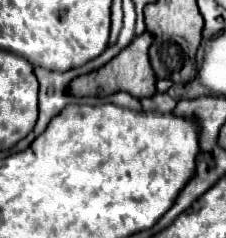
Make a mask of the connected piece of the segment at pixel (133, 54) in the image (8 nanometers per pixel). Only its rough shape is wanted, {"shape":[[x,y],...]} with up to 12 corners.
{"shape":[[151,32],[135,36],[103,68],[71,82],[73,96],[137,98],[155,92]]}

